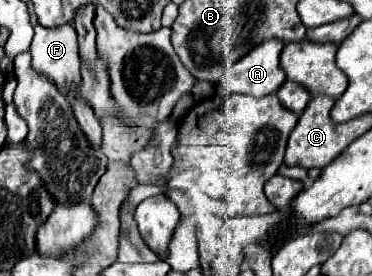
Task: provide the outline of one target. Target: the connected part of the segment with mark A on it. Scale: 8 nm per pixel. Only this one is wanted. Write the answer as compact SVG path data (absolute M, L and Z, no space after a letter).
M269 39L239 59L231 69L229 89L253 97L275 93L285 81L285 73L279 69L279 53L283 45L285 43L279 39Z

